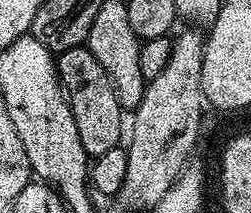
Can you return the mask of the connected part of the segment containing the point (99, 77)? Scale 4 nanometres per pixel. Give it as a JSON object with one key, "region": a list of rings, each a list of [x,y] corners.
{"region":[[[84,45],[70,47],[56,57],[56,74],[64,86],[64,96],[72,109],[74,123],[78,123],[78,139],[82,139],[82,147],[89,158],[95,159],[102,151],[110,151],[121,144],[120,116],[122,110],[120,100],[112,86],[110,75],[94,59],[94,55]]]}

